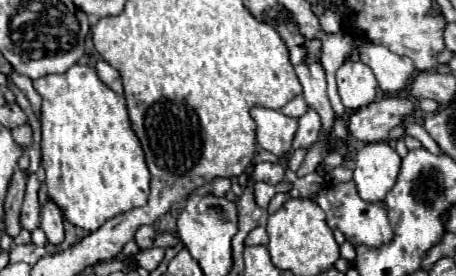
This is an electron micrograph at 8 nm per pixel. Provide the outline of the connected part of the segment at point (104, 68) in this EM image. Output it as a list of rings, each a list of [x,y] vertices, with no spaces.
[[[98,60],[96,62],[96,72],[98,72],[98,78],[108,86],[108,88],[112,88],[116,94],[124,94],[122,92],[122,80],[120,80],[120,74],[118,74],[118,70],[116,68],[112,68],[106,60]]]

